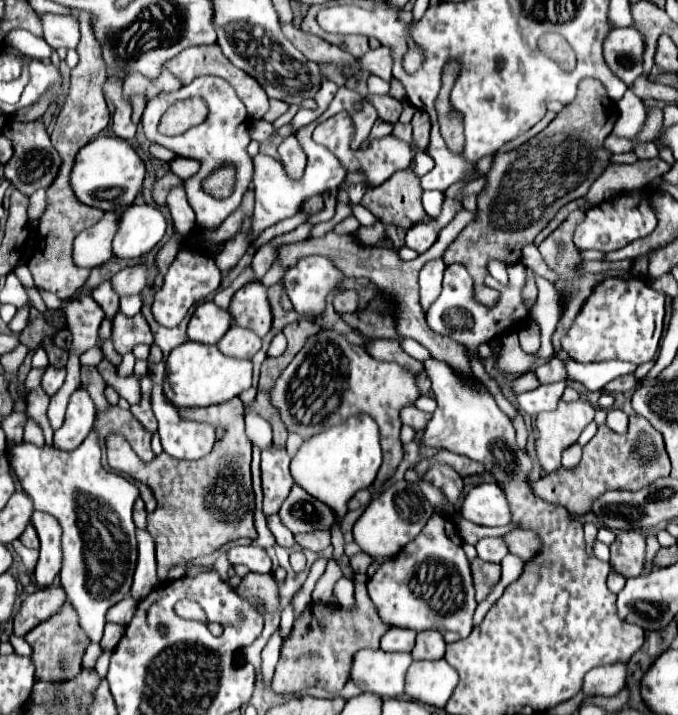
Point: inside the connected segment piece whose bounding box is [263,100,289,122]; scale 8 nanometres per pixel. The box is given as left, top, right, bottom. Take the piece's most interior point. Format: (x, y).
(276, 108)

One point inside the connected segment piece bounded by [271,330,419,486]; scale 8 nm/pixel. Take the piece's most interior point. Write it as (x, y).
(311, 394)

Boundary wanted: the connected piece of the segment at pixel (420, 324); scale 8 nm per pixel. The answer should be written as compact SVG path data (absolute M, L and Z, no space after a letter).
M461 210L451 222L449 226L445 226L437 238L437 242L423 254L419 254L415 260L401 260L395 252L383 248L383 246L375 246L375 248L363 248L359 244L353 244L353 240L343 234L335 234L335 232L327 232L325 236L321 238L309 238L309 240L303 240L303 242L295 242L295 244L283 244L281 248L277 248L277 258L275 262L271 264L271 268L267 270L267 274L263 276L263 284L265 286L273 286L277 282L283 280L283 276L287 274L289 268L293 268L301 258L307 258L307 256L313 256L313 254L321 254L325 258L329 258L345 276L353 276L353 278L371 278L373 284L377 284L377 290L379 294L385 296L385 300L389 300L393 306L395 306L395 330L399 336L407 336L407 338L413 338L417 340L421 346L425 346L433 358L439 358L447 364L451 364L457 372L461 374L471 374L471 366L469 366L469 358L463 350L463 346L459 342L453 342L453 338L445 338L441 334L435 334L433 330L429 330L429 324L425 322L425 310L421 308L421 302L419 302L419 272L421 268L429 262L429 260L437 260L443 256L445 248L453 242L453 238L461 232L461 228L465 228L469 222L473 220L473 214L467 212L467 210Z

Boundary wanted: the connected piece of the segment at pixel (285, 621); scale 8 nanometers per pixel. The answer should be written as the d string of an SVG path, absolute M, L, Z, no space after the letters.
M291 604L283 610L283 614L281 614L281 624L279 624L279 634L281 634L281 638L287 638L289 634L291 634L291 628L293 628L293 608L291 608Z

